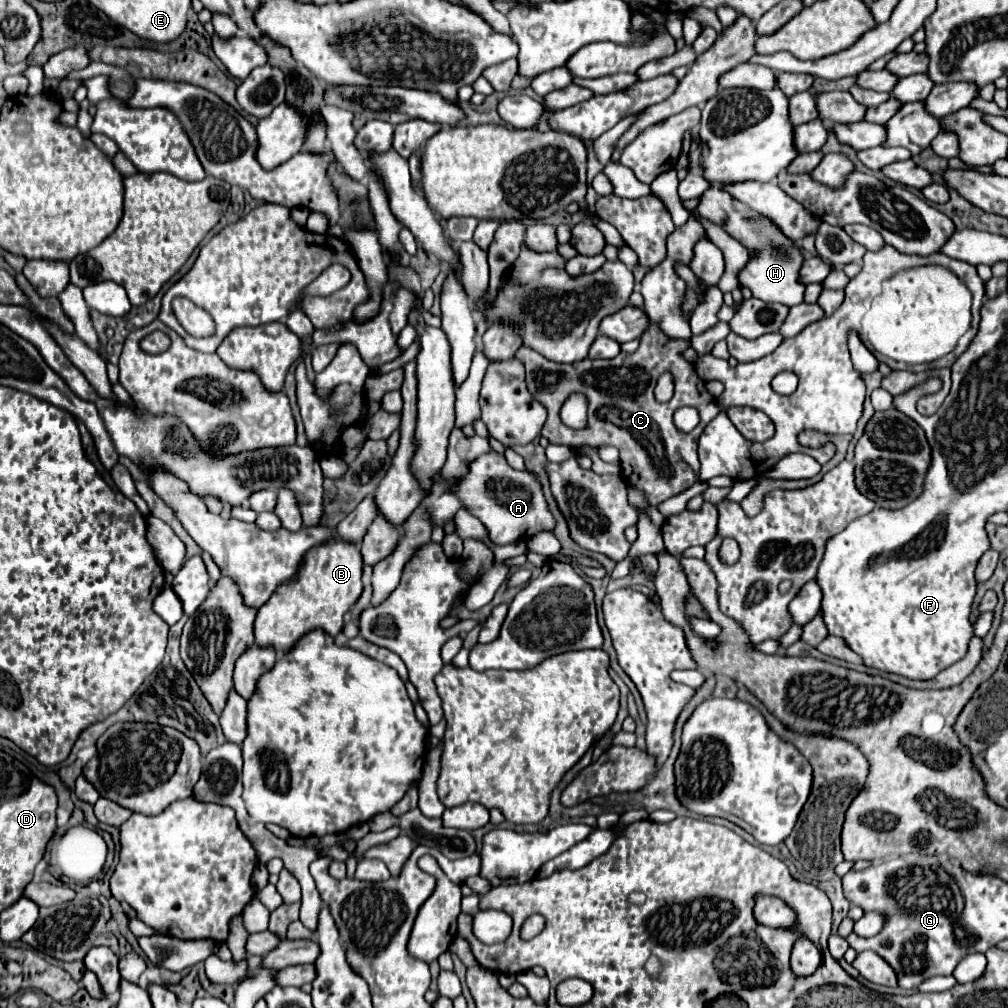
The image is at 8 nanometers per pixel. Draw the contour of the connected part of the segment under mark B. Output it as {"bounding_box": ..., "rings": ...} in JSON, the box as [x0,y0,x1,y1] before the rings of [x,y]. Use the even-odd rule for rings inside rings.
{"bounding_box":[254,535,362,651],"rings":[[[338,535],[308,549],[296,575],[290,581],[280,583],[280,589],[276,589],[258,609],[254,623],[256,643],[270,643],[276,651],[288,651],[310,629],[320,627],[330,635],[336,635],[342,629],[344,613],[362,593],[362,565],[360,547],[354,543],[344,543]]]}

